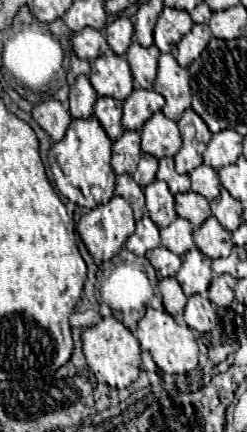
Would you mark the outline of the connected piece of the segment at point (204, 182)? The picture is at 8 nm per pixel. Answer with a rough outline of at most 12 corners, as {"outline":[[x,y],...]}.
{"outline":[[208,165],[190,173],[192,191],[208,201],[218,197],[220,179]]}

